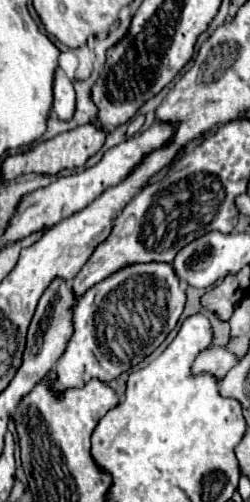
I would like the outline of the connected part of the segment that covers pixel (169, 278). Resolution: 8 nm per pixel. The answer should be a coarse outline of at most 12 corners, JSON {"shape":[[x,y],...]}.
{"shape":[[169,263],[87,289],[55,391],[139,365],[177,325]]}

